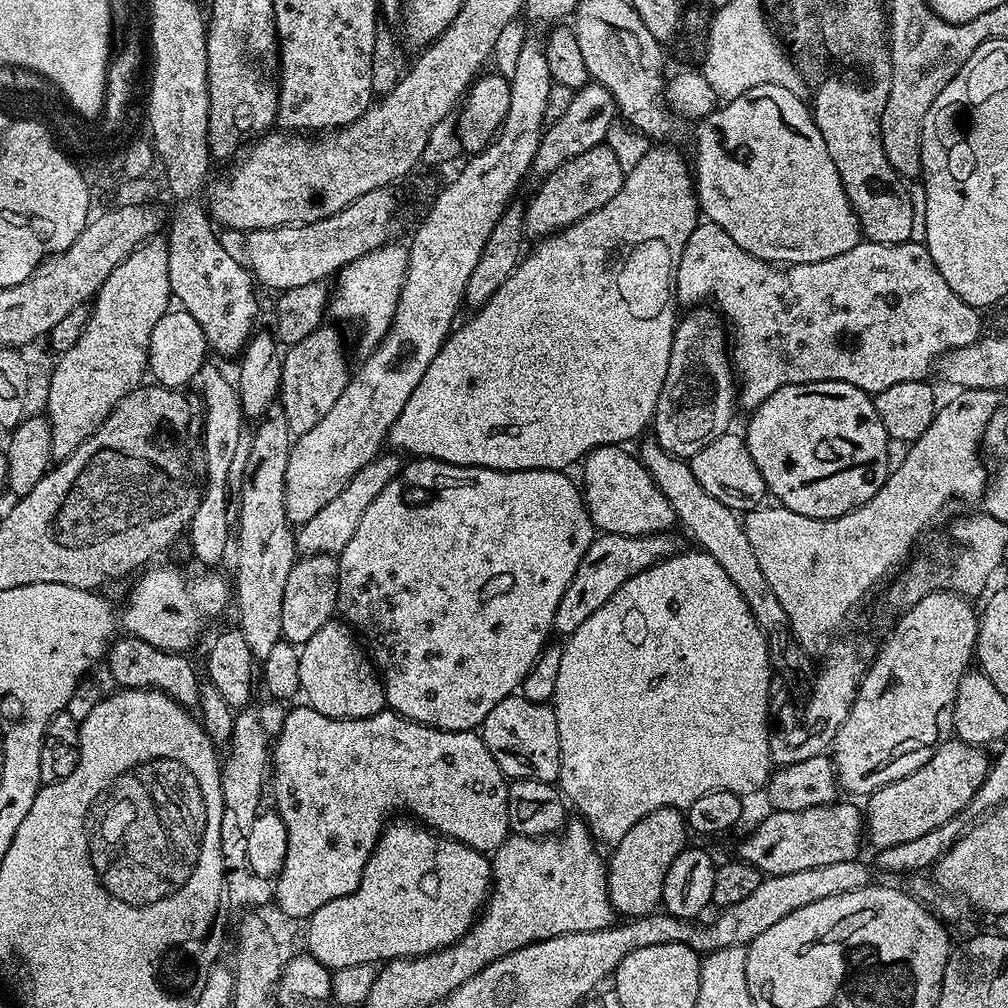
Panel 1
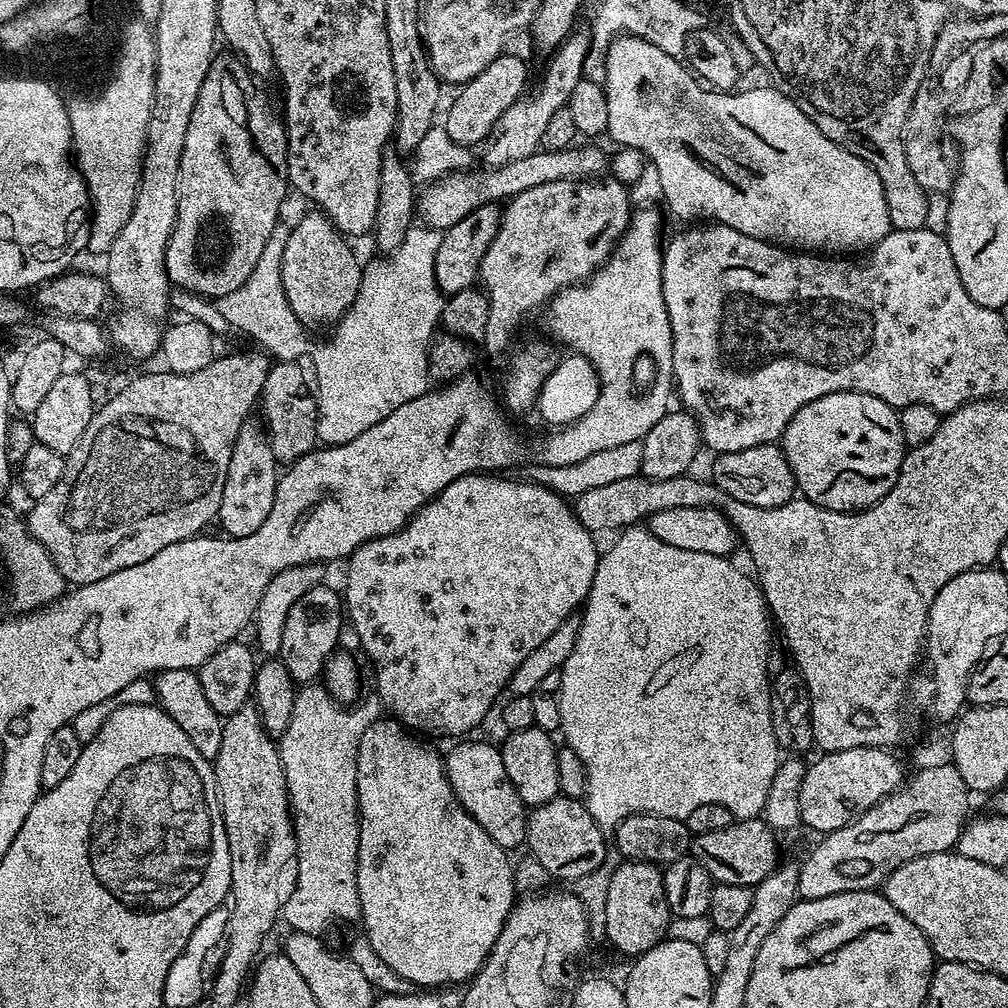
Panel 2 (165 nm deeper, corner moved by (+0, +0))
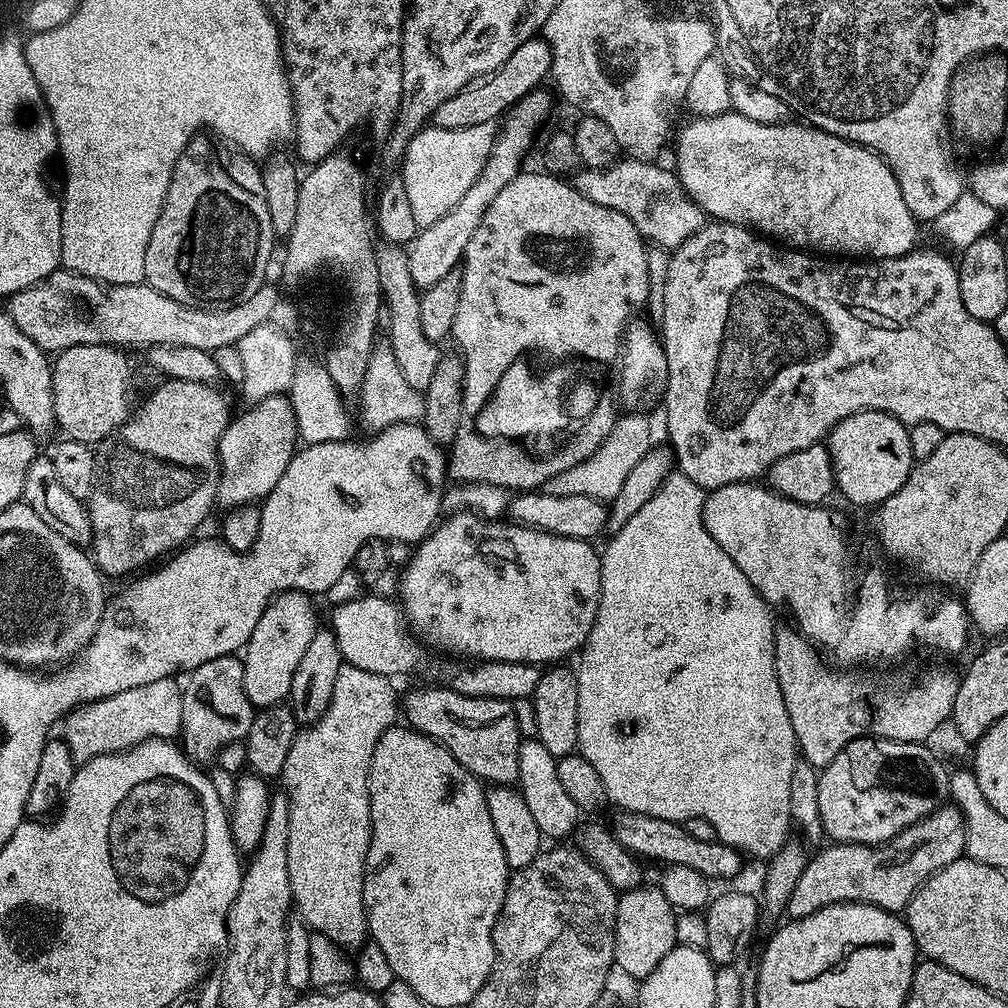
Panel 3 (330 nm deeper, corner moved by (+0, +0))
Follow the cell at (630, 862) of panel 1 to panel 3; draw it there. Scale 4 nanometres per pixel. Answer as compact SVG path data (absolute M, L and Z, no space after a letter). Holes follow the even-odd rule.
M641 886L629 892L619 893L616 901L616 937L614 938L614 964L621 968L628 976L633 976L636 982L645 980L670 954L670 950L677 947L675 924L677 909L666 902L666 894L662 894L659 887Z

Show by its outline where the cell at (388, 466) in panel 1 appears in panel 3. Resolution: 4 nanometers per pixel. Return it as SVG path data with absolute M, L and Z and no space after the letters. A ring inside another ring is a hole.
M282 592L269 602L262 618L258 618L254 634L250 634L242 649L246 698L250 698L253 709L273 708L287 701L294 670L298 670L298 661L306 654L306 646L310 646L310 638L318 630L312 600L307 592Z

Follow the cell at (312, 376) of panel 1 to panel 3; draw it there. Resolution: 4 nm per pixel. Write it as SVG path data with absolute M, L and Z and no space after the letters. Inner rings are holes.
M287 395L283 396L271 396L270 398L262 398L261 400L255 401L251 405L252 409L249 412L244 412L240 417L229 419L226 430L222 434L220 439L220 481L218 482L218 490L216 491L216 499L221 505L225 504L225 509L231 510L236 508L240 504L256 504L257 502L263 501L264 497L271 494L274 490L274 486L278 486L278 478L282 478L282 474L286 474L286 466L290 466L293 456L298 451L298 433L296 431L296 415L294 414L294 406L292 405L291 399Z

